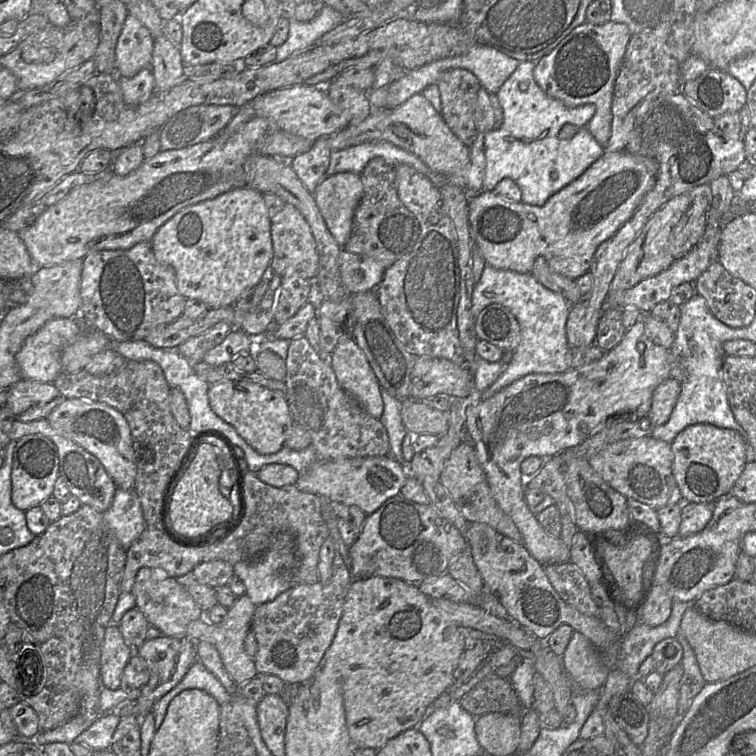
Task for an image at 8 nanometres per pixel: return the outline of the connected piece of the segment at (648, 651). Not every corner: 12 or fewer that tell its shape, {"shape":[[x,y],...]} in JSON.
{"shape":[[674,600],[668,619],[622,636],[618,667],[637,678],[661,640],[676,637],[692,603]]}

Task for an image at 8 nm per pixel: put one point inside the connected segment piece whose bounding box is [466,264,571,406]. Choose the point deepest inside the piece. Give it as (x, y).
(542, 314)

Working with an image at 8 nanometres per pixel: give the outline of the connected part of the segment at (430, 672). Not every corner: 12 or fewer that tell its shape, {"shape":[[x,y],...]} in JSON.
{"shape":[[353,579],[322,671],[378,751],[451,684],[468,630]]}

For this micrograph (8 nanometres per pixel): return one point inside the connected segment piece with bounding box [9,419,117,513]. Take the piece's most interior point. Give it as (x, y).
(85, 476)

